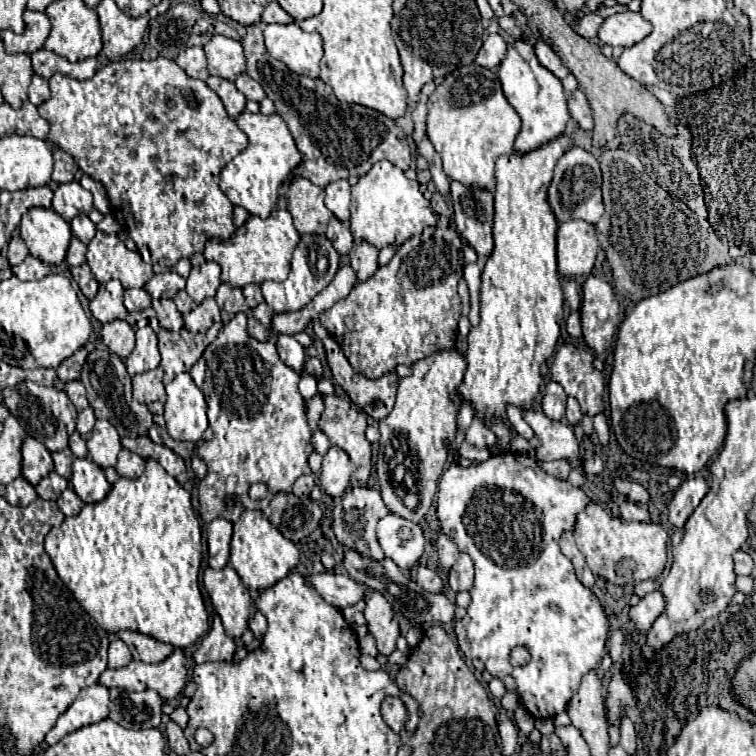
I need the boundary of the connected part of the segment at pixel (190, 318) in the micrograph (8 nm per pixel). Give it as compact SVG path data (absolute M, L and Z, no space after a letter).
M205 299L201 305L197 305L189 315L183 317L185 319L185 327L191 333L205 333L215 321L219 321L219 307L215 303L215 299Z

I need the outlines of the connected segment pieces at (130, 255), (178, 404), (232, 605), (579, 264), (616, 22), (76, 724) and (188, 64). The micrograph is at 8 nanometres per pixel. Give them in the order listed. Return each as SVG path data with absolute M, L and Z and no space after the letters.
M97 231L91 239L87 263L99 283L119 279L125 289L143 287L151 277L151 267L143 263L137 251L127 249L117 235L103 231Z
M179 373L167 385L165 423L167 431L177 441L199 441L207 429L207 403L189 373Z
M231 565L223 567L221 571L207 567L203 573L203 587L223 621L225 633L231 639L241 637L249 629L251 597L235 569L231 569Z
M567 221L557 229L557 271L565 279L587 277L595 265L599 243L595 227L585 221Z
M617 13L605 19L599 29L599 41L605 45L631 47L651 33L651 23L641 17L641 13Z
M99 683L85 687L85 689L81 689L81 693L73 701L73 705L57 719L57 725L47 733L45 743L55 745L65 735L69 735L85 725L99 723L107 715L109 715L109 689Z
M189 47L183 53L179 53L179 57L175 61L189 77L207 81L209 71L207 71L207 59L203 53L203 47Z

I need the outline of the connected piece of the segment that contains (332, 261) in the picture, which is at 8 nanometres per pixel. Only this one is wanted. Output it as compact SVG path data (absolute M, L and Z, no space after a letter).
M303 235L299 245L293 251L293 261L291 261L291 273L285 281L275 283L275 281L263 281L261 289L263 289L263 297L267 301L267 305L271 305L271 309L275 313L291 313L291 311L299 311L301 307L305 307L319 291L323 291L331 279L335 277L339 269L339 253L333 249L333 245L329 243L329 239L325 235Z

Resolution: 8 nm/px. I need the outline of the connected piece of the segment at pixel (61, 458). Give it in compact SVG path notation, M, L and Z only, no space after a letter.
M63 449L59 453L53 453L53 461L55 461L55 471L65 477L71 479L71 463L73 463L73 453L69 449Z

